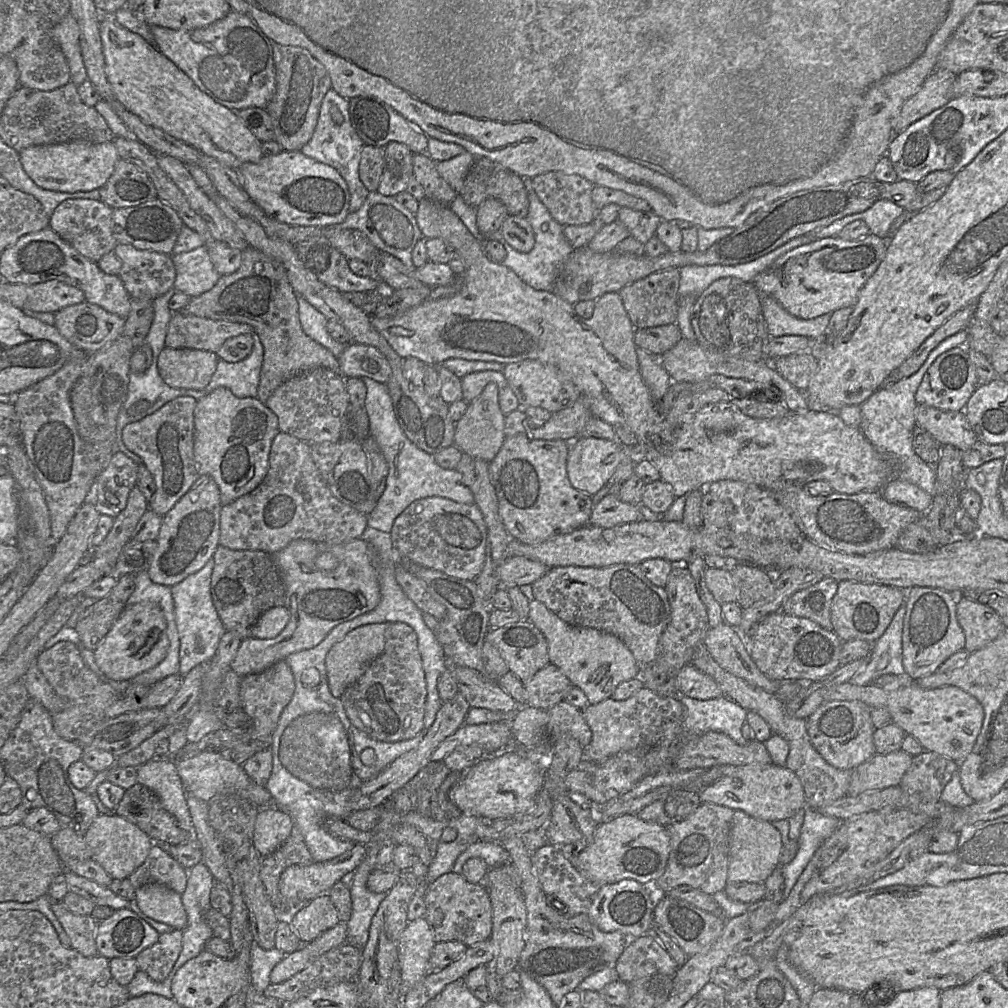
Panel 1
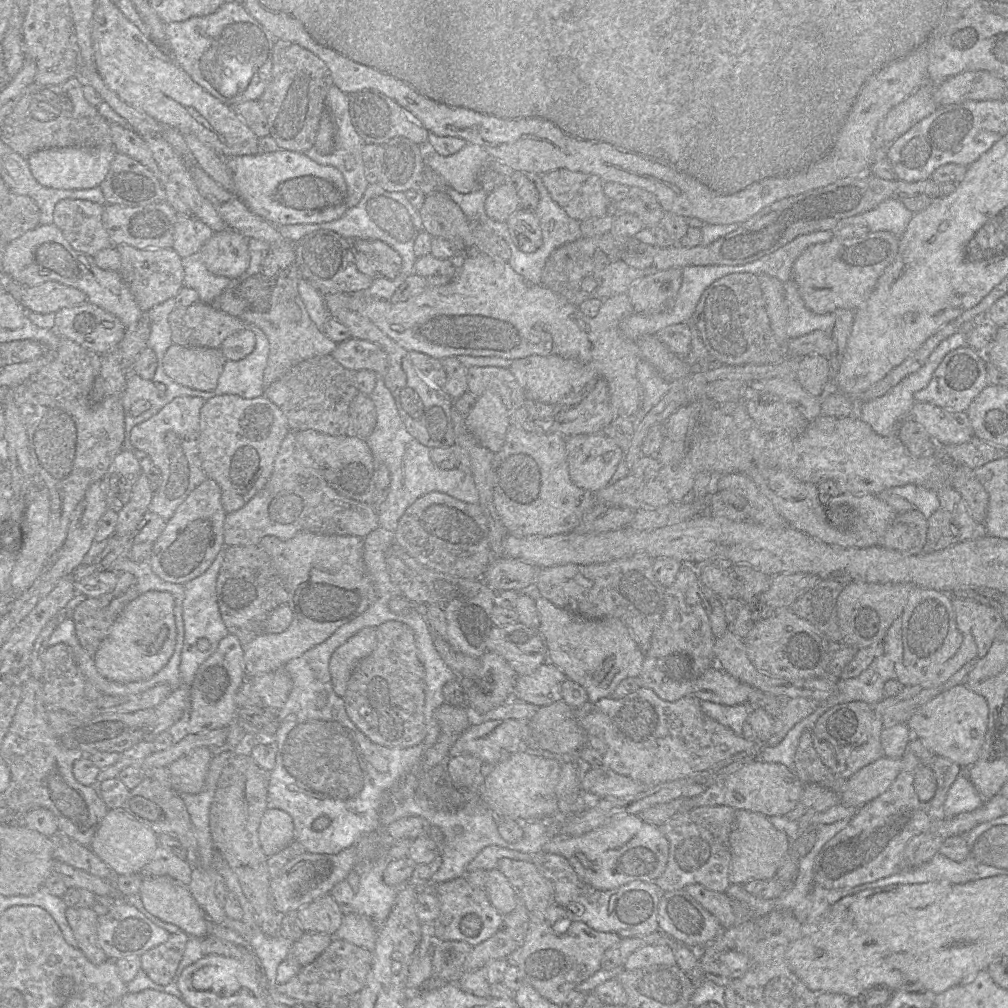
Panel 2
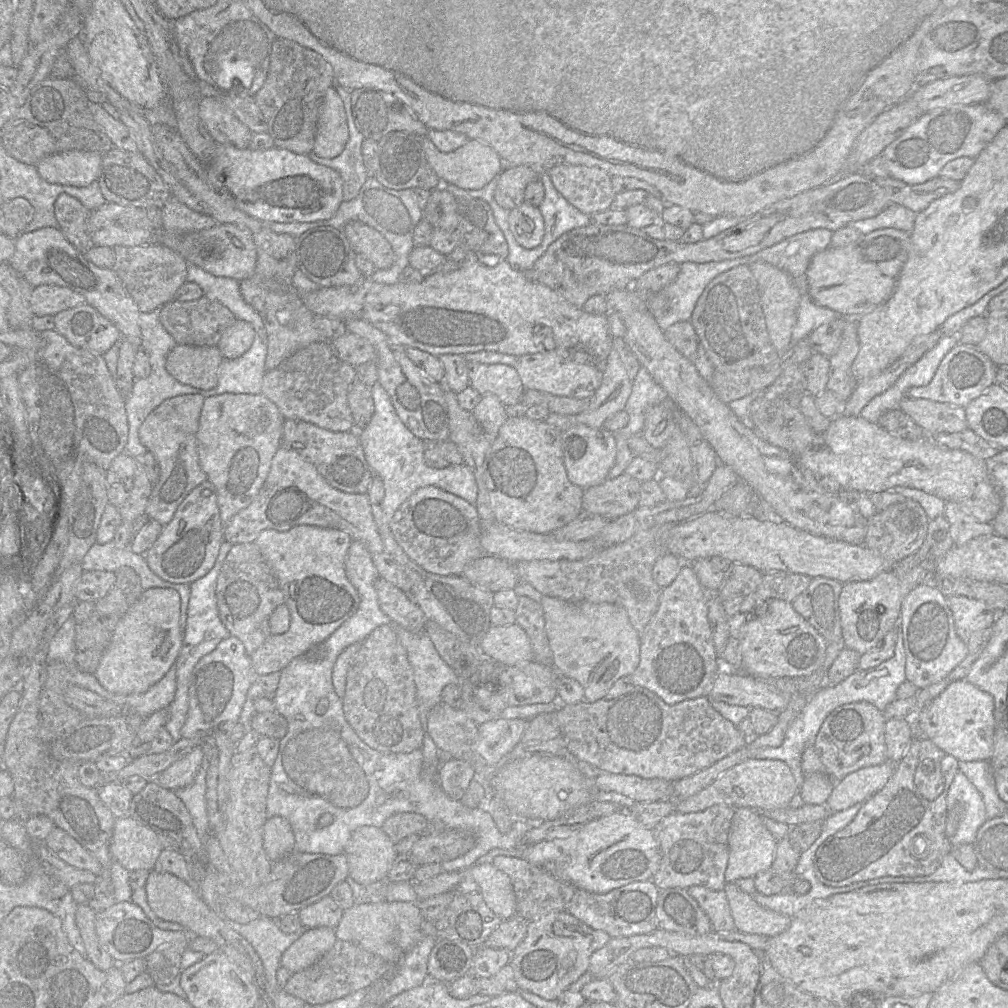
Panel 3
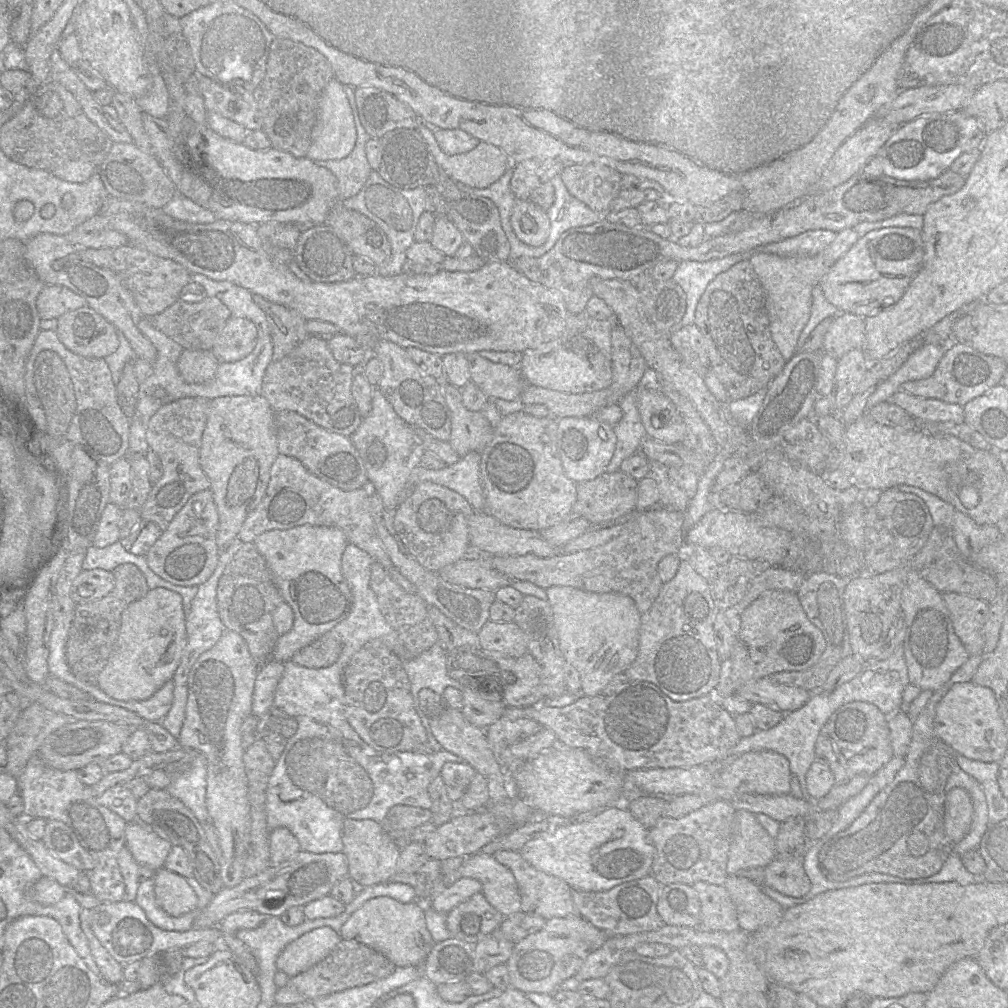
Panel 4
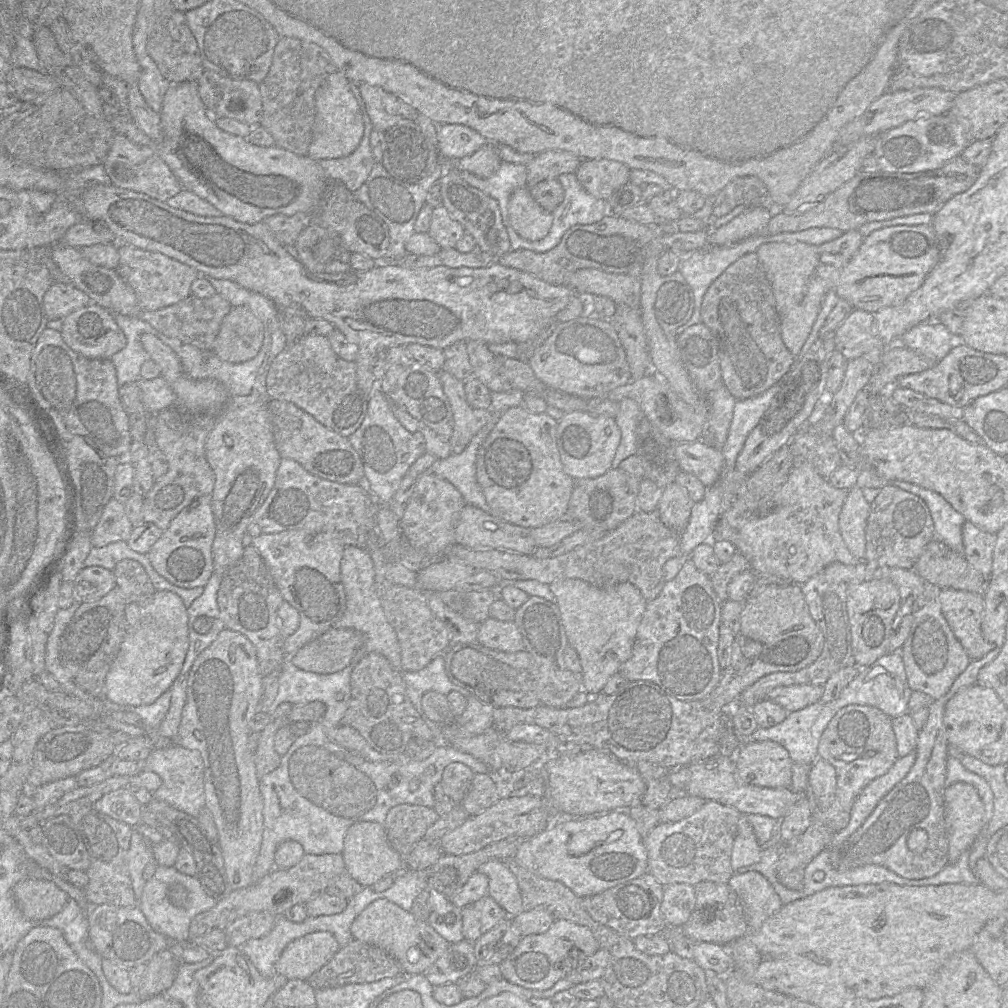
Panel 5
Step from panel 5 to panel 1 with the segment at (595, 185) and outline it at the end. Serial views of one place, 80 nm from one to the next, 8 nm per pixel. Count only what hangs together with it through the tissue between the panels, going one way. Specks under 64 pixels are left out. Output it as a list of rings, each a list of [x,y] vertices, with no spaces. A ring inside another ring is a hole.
[[[550,171],[527,179],[529,187],[549,210],[551,216],[561,225],[589,224],[597,220],[598,209],[592,200],[595,185],[578,174]]]

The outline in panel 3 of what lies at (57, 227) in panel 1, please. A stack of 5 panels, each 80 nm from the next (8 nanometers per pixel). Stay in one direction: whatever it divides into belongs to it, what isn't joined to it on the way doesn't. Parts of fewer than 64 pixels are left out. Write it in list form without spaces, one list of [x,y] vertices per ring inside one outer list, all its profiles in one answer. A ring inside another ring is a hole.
[[[66,193],[58,196],[54,211],[60,230],[77,250],[85,253],[93,246],[87,232],[87,223],[92,211]]]

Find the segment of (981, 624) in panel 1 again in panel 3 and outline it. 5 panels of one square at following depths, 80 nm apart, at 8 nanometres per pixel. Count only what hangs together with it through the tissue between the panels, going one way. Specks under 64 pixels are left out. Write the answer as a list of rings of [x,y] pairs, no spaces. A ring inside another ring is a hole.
[[[948,596],[947,601],[958,636],[970,654],[977,652],[982,642],[990,638],[998,612],[985,602],[966,596]]]

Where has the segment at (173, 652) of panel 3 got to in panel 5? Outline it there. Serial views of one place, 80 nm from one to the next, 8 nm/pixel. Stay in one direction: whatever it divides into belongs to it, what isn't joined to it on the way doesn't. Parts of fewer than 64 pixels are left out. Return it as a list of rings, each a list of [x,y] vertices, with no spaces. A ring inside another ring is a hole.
[[[156,591],[153,596],[125,608],[126,632],[105,678],[104,697],[121,706],[152,704],[170,690],[179,675],[188,648],[188,609],[177,594]]]

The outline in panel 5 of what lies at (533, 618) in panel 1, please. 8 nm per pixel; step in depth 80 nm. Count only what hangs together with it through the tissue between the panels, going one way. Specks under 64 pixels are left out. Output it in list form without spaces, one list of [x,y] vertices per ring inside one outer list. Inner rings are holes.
[[[565,578],[553,581],[549,588],[560,610],[568,643],[579,656],[583,690],[594,696],[630,658],[647,601],[630,582],[598,588],[580,579]]]

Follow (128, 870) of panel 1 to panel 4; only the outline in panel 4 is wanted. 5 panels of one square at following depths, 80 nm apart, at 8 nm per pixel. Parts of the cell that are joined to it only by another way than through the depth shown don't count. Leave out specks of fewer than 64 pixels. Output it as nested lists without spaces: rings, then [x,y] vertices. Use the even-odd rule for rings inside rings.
[[[137,821],[127,823],[125,845],[140,866],[156,871],[164,866],[172,843]]]

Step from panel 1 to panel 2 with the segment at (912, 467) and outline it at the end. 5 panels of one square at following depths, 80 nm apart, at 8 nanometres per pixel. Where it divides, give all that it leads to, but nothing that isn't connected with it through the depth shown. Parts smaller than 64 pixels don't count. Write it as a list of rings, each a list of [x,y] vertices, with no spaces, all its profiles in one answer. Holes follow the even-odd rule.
[[[957,331],[947,339],[940,342],[938,347],[931,353],[926,363],[915,373],[904,378],[900,383],[891,388],[883,396],[872,399],[858,405],[857,417],[868,423],[872,429],[881,436],[896,436],[901,422],[910,418],[912,406],[915,403],[914,393],[925,388],[943,358],[952,350],[966,345],[966,335]]]

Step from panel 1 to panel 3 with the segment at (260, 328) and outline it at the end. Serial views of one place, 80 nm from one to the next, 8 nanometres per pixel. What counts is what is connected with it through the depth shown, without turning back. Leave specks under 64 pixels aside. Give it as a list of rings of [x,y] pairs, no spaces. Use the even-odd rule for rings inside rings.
[[[265,226],[253,233],[257,261],[253,275],[239,282],[243,299],[262,318],[268,338],[265,370],[276,368],[296,351],[313,342],[325,341],[314,327],[316,316],[304,305],[301,295],[292,285],[297,266],[296,239],[289,234],[279,234]]]

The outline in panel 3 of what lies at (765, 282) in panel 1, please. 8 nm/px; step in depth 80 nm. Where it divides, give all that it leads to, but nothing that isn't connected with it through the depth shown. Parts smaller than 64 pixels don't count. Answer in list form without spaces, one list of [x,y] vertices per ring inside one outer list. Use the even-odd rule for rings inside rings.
[[[885,228],[862,234],[856,241],[843,247],[828,247],[815,254],[806,270],[808,292],[815,304],[837,312],[840,317],[859,318],[883,305],[893,294],[897,278],[907,260],[910,233]]]

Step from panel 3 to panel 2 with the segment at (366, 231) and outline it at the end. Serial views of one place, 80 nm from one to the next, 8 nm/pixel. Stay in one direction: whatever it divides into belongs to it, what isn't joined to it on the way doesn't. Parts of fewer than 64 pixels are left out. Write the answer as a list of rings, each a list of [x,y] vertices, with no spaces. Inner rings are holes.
[[[356,239],[352,241],[356,252],[363,253],[372,263],[377,276],[396,278],[401,271],[402,258],[392,247],[380,240]]]

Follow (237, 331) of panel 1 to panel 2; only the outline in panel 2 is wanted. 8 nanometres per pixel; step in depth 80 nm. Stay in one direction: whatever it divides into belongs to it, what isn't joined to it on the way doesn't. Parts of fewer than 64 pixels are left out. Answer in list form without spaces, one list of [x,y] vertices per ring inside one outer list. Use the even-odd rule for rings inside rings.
[[[197,301],[187,306],[176,306],[168,317],[173,344],[190,348],[220,348],[222,342],[230,335],[247,330],[249,323],[218,310],[210,304]]]

